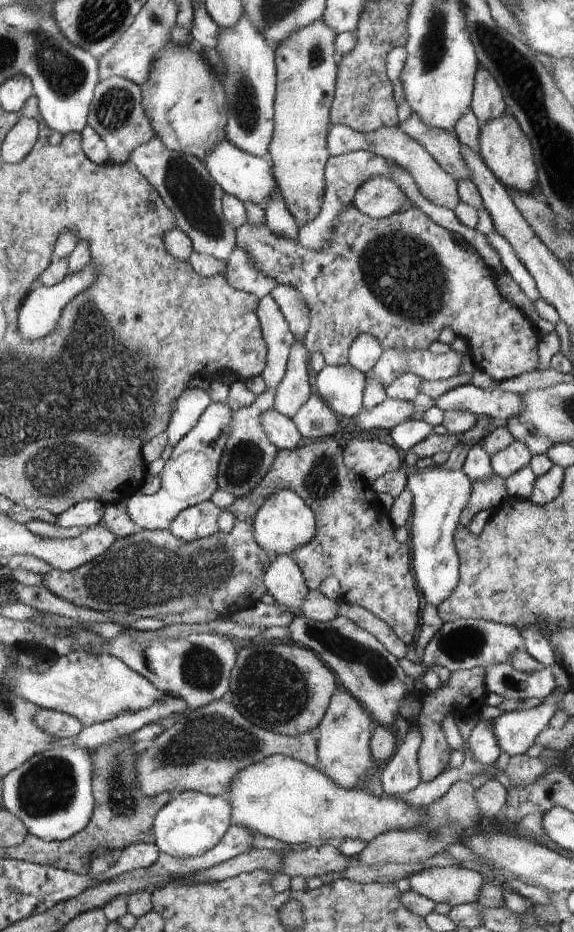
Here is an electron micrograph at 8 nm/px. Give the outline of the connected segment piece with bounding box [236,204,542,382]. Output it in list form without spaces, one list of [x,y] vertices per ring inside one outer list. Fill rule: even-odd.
[[[352,204],[348,205],[344,209],[344,212],[341,212],[341,215],[337,218],[337,222],[335,223],[334,230],[333,237],[322,251],[310,250],[302,246],[299,240],[293,241],[276,236],[268,230],[265,224],[255,227],[246,222],[236,231],[237,247],[246,247],[250,251],[251,257],[255,260],[258,270],[271,276],[277,283],[281,285],[292,285],[302,293],[310,309],[310,326],[303,340],[304,346],[310,354],[320,352],[320,354],[324,356],[327,365],[346,366],[346,364],[349,363],[349,348],[359,334],[371,334],[378,340],[383,350],[425,351],[433,342],[438,341],[438,335],[444,328],[452,328],[455,332],[455,336],[460,336],[467,342],[469,355],[476,369],[484,370],[490,378],[502,382],[502,380],[506,380],[506,378],[514,378],[514,376],[520,376],[520,374],[526,374],[526,372],[536,370],[539,361],[537,348],[542,333],[515,304],[508,302],[508,300],[500,294],[495,283],[495,278],[493,277],[494,272],[484,263],[481,256],[476,252],[467,252],[462,244],[452,238],[449,230],[442,228],[442,226],[436,224],[433,220],[430,220],[422,209],[408,209],[406,212],[403,212],[403,214],[396,213],[385,219],[373,219],[362,214]]]

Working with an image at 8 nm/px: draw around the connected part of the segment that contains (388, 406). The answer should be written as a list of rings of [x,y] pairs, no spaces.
[[[388,398],[371,411],[368,408],[362,408],[355,416],[356,424],[362,430],[372,430],[372,428],[391,429],[398,423],[408,420],[414,412],[416,410],[412,401]]]

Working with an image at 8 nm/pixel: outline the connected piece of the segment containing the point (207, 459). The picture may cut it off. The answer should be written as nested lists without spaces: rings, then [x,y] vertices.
[[[212,403],[200,416],[198,424],[172,449],[172,456],[165,462],[158,475],[158,490],[153,495],[138,492],[124,500],[126,514],[141,529],[168,530],[173,520],[188,507],[210,501],[219,490],[217,470],[233,427],[233,412],[228,403]]]

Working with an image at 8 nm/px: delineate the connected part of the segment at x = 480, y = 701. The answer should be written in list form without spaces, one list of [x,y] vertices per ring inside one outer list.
[[[477,667],[474,670],[453,671],[448,682],[436,690],[424,691],[419,700],[422,708],[419,717],[409,720],[410,724],[416,722],[422,736],[420,748],[417,752],[419,775],[424,782],[433,781],[444,769],[449,768],[452,748],[448,745],[442,732],[442,722],[448,716],[480,718],[484,714],[484,700],[488,694],[485,683],[485,668]]]

